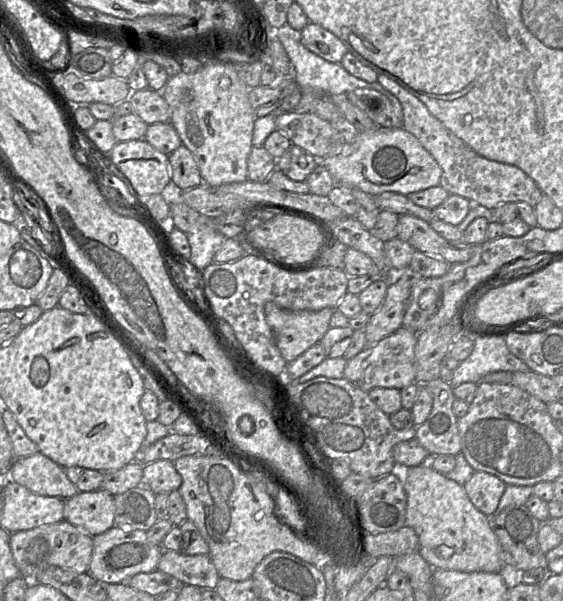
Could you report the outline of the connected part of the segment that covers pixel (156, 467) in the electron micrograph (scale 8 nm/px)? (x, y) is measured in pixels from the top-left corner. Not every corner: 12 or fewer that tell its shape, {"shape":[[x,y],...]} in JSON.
{"shape":[[174,462],[144,465],[142,485],[155,494],[178,490]]}

